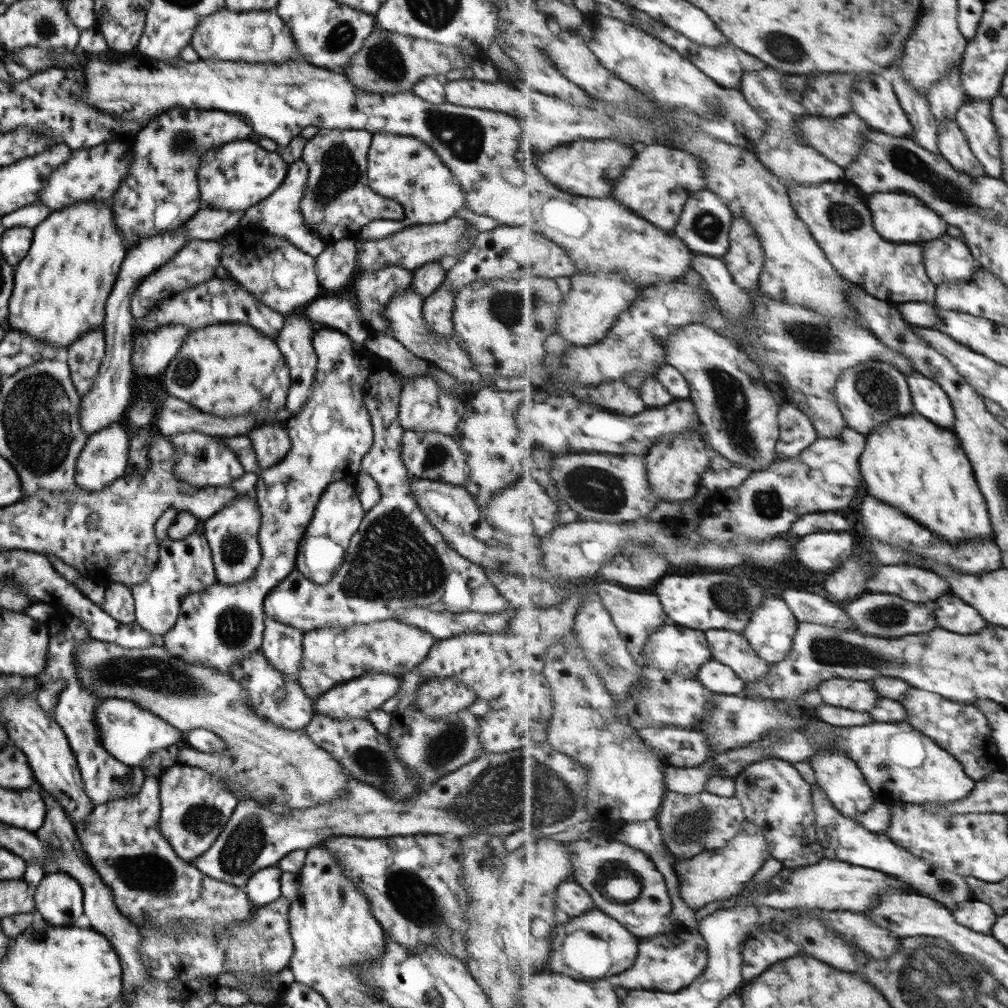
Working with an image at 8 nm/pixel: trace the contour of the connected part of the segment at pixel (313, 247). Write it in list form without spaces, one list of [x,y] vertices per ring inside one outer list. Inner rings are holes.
[[[297,160],[293,163],[288,164],[287,174],[285,174],[285,179],[281,181],[281,184],[276,188],[276,191],[273,192],[269,197],[258,201],[254,206],[251,206],[250,209],[245,210],[245,213],[238,220],[237,226],[231,230],[236,229],[264,229],[265,232],[269,234],[278,234],[281,238],[286,238],[295,248],[302,250],[305,254],[311,255],[315,258],[326,246],[326,243],[323,242],[318,236],[315,236],[304,224],[303,217],[299,213],[299,202],[303,198],[303,187],[305,186],[307,180],[307,165],[301,160]]]

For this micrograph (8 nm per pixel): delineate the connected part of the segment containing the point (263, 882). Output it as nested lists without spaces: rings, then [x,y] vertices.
[[[276,866],[261,868],[246,880],[242,891],[257,907],[269,904],[280,896],[279,876],[281,873]]]

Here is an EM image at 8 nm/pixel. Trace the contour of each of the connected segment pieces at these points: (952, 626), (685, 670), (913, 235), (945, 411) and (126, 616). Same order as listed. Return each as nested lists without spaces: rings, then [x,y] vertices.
[[[953,594],[941,596],[933,602],[933,610],[937,612],[939,627],[959,634],[979,634],[987,627],[987,620],[967,602]]]
[[[675,623],[661,626],[655,634],[651,635],[647,642],[646,652],[646,665],[659,670],[676,672],[677,675],[685,675],[689,679],[698,679],[699,669],[714,659],[705,631],[694,630]]]
[[[901,193],[870,194],[867,203],[874,217],[874,227],[888,241],[894,243],[925,243],[941,238],[947,232],[948,222],[946,219],[914,195]]]
[[[916,371],[908,375],[915,412],[937,422],[939,426],[953,430],[956,426],[955,409],[947,391],[935,379]]]
[[[111,582],[111,586],[105,586],[102,606],[99,608],[120,624],[134,623],[134,602],[129,587],[124,583]]]

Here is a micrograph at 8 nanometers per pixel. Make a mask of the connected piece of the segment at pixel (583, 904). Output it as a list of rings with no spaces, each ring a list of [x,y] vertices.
[[[575,880],[562,882],[558,886],[554,911],[559,924],[568,923],[573,920],[573,916],[581,916],[593,908],[595,908],[595,900],[591,898],[590,891]]]

